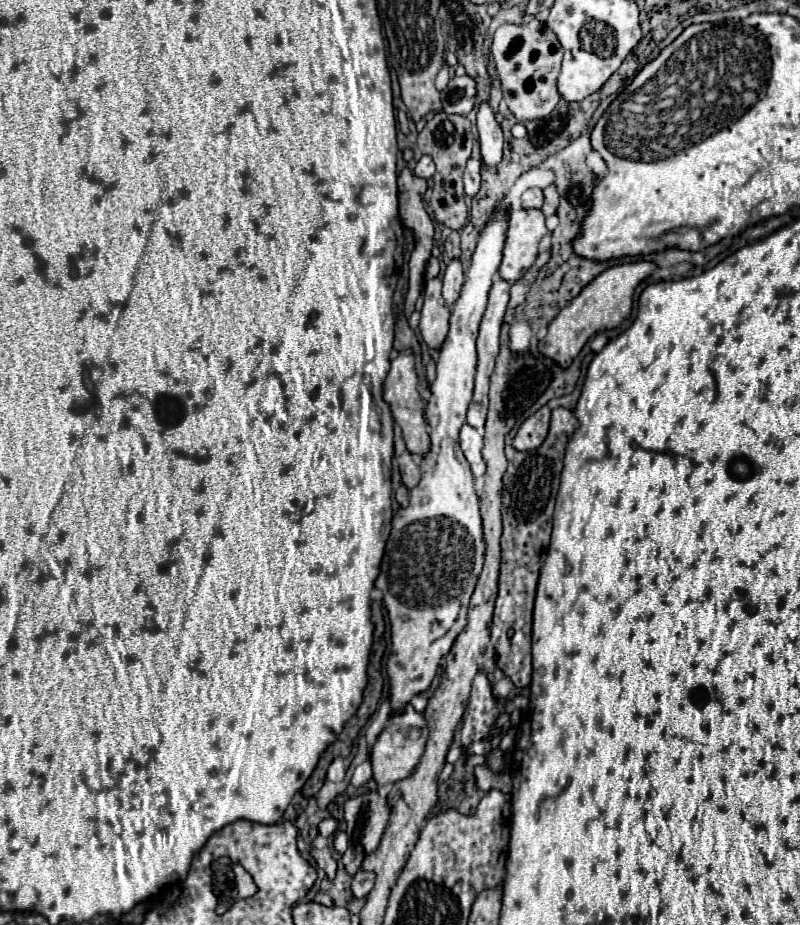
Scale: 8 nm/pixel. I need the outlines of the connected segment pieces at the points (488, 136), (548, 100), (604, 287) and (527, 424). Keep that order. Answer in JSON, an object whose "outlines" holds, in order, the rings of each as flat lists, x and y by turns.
{"outlines":[[[482,102,478,108,478,132,480,132,480,150,482,162,496,166,502,160,502,128,494,118,494,110,488,102]],[[530,20,522,24,502,24,492,40,490,48,500,78,502,96,518,122,546,118,558,104,560,94,556,78,562,64,562,46,556,34,542,22]],[[628,262,628,264,618,264,608,270,604,270,600,276,596,276,560,314,548,324,546,336,538,342,538,350,542,356,548,356,550,360,558,362,558,366,568,368,582,346,588,342,590,336,602,330,612,330,620,326,632,312,632,296,636,286,654,272,652,262]],[[542,406,536,414,532,414,528,420,522,422,518,434,514,436,512,446,520,452,536,450,546,440,548,426,550,426,550,408]]]}

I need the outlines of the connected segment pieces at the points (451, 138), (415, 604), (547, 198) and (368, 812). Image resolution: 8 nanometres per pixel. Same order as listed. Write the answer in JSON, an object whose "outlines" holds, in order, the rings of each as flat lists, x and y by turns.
{"outlines":[[[436,112,424,126,424,130,418,134,418,148,432,156,436,162,436,174,434,174,434,190,430,206,434,210,434,216,444,226,458,230,464,226,468,210,464,204,464,190,462,190,462,174,466,168,466,162,472,154,472,124,466,116,452,116,444,112]],[[494,212,492,222,480,232,478,246,472,254,472,262,468,268,468,278,464,282,458,302,452,308,450,332,438,356,438,374,434,384,430,386,432,396,426,406,426,420,430,426,432,448,420,464,422,478,420,478,420,484,410,492,408,508,400,508,396,516,392,518,392,532,386,542,382,570,376,580,376,588,384,594,384,604,388,610,390,630,392,630,392,654,388,658,388,676,390,676,390,704,394,712,402,710,412,696,424,692,430,686,432,678,438,672,440,658,450,650,456,636,464,630,468,602,484,562,482,522,480,522,478,498,474,494,474,478,460,450,458,434,462,424,466,422,466,408,472,400,474,368,476,368,476,336,478,336,482,314,486,310,486,298,488,298,490,286,498,274,502,248,504,248,506,220,508,220,508,212]],[[548,186,548,188,544,190,544,206,542,206,542,212,544,212,546,218,552,216,552,214,556,214,558,198,560,198,560,196,556,194,556,188,554,188,554,186]],[[370,790,358,796,352,796,344,802,344,820,346,820,346,834,348,834,348,850,342,854,342,862,348,874,356,874,356,870,360,868,362,860,372,854,376,850,376,846,380,844,384,830,388,826,390,820,390,802,386,796,380,796,378,790]]]}

